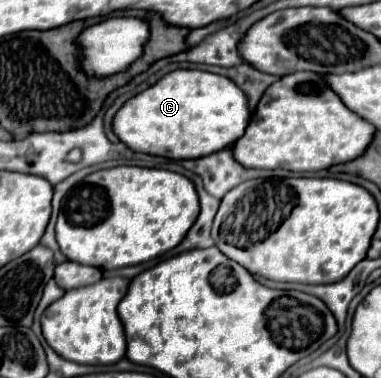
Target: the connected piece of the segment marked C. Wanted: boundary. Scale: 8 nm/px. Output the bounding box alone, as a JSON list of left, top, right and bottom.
[113,69,249,159]

